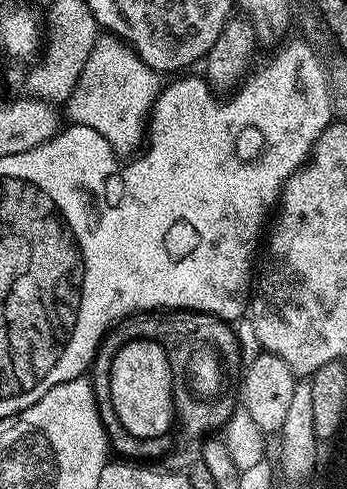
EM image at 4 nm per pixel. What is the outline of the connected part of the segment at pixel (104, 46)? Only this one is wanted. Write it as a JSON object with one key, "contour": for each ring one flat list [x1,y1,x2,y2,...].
{"contour":[[102,34,84,62,79,80,64,104,64,112,66,109,73,123,92,126,96,134,104,134,115,153,134,154,143,147,150,107,163,87,160,73,148,67,129,44,122,43,117,36]]}

